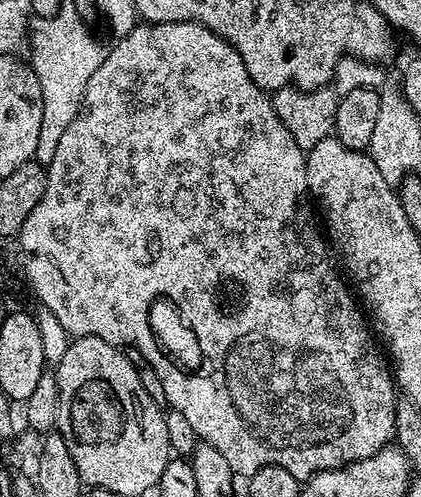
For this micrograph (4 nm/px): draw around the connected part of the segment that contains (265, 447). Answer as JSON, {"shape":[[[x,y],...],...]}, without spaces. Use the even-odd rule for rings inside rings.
{"shape":[[[142,21],[134,26],[128,34],[121,36],[117,42],[118,44],[114,48],[109,48],[106,51],[100,69],[96,69],[96,73],[92,73],[92,81],[88,81],[86,95],[82,98],[82,110],[72,121],[72,125],[68,125],[64,137],[60,137],[60,145],[56,145],[56,157],[52,157],[52,161],[48,164],[44,197],[36,205],[36,209],[32,209],[32,213],[28,213],[28,221],[24,221],[24,225],[18,230],[16,236],[16,242],[22,246],[22,263],[26,266],[26,279],[30,282],[35,297],[39,299],[38,303],[60,321],[70,337],[95,335],[108,341],[113,347],[138,351],[142,355],[142,363],[151,367],[160,377],[160,381],[164,381],[167,404],[189,420],[189,424],[192,425],[201,442],[212,445],[226,458],[228,465],[232,465],[235,476],[249,477],[265,467],[283,467],[288,469],[288,473],[292,473],[292,477],[296,477],[299,481],[307,481],[318,471],[336,470],[338,467],[372,457],[378,450],[391,446],[396,429],[396,409],[400,402],[391,364],[388,362],[383,348],[382,351],[378,348],[379,340],[376,338],[359,300],[352,294],[343,272],[339,270],[336,263],[336,268],[334,268],[334,263],[330,260],[331,248],[328,246],[327,236],[320,223],[320,228],[318,228],[318,223],[314,220],[314,211],[310,208],[312,196],[308,189],[305,154],[300,149],[300,145],[296,145],[296,141],[292,141],[292,133],[288,133],[288,129],[284,127],[284,121],[280,121],[280,117],[276,117],[273,98],[267,92],[261,91],[256,85],[256,81],[252,81],[240,53],[236,53],[232,44],[227,39],[222,39],[216,33],[212,33],[212,29],[199,23],[148,23]]]}

